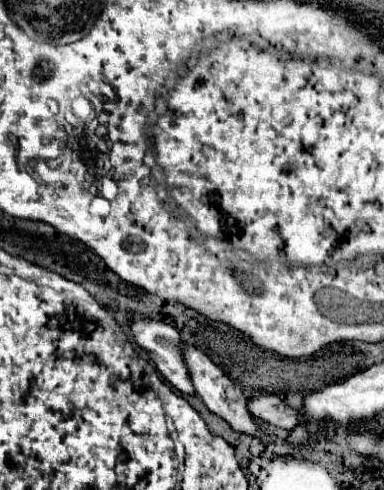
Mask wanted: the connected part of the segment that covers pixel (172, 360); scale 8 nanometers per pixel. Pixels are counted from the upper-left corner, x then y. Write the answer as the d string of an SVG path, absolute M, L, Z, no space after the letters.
M132 314L130 332L134 342L148 354L148 358L156 364L158 372L180 392L194 394L188 370L182 362L180 354L180 334L174 326L154 320L142 318L140 314Z

